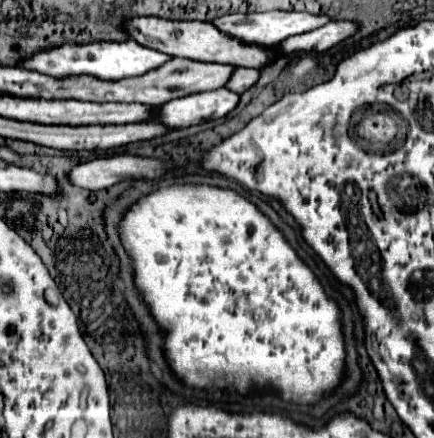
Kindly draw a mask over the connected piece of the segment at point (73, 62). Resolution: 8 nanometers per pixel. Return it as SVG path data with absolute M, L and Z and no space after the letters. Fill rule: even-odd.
M130 39L122 43L106 41L106 43L88 43L88 45L62 45L62 47L54 47L48 51L38 51L32 57L18 61L16 67L26 69L26 71L36 71L54 79L92 75L104 81L118 81L124 77L138 77L142 73L148 73L150 69L156 69L158 65L162 65L162 61L168 61L168 57L154 49L146 49Z

